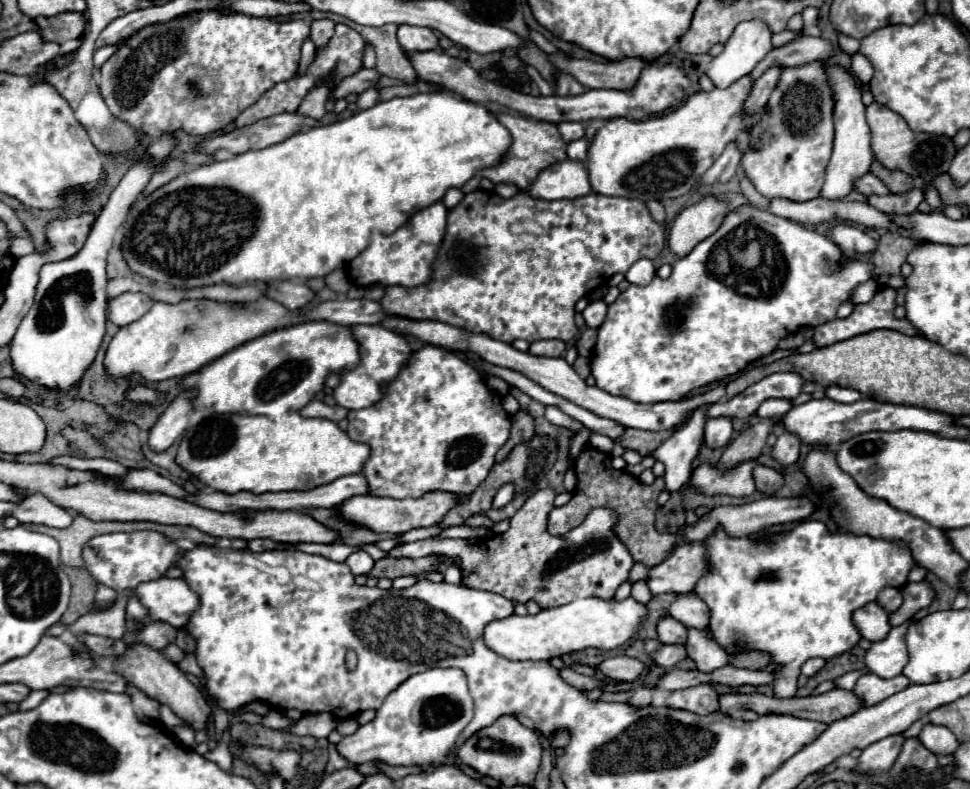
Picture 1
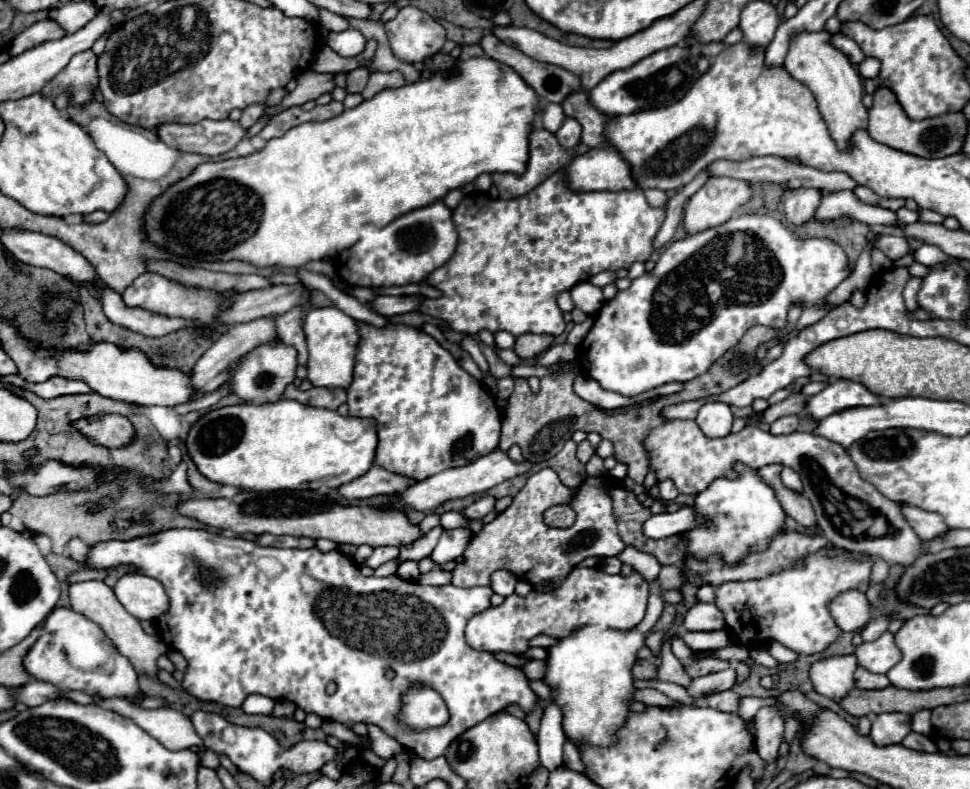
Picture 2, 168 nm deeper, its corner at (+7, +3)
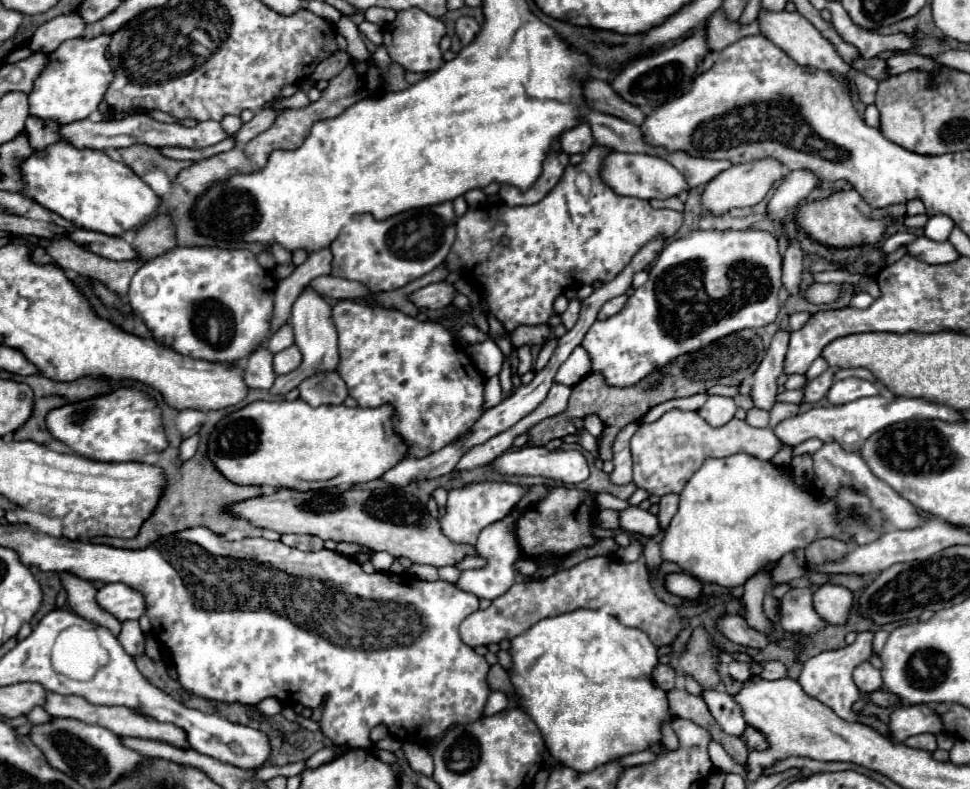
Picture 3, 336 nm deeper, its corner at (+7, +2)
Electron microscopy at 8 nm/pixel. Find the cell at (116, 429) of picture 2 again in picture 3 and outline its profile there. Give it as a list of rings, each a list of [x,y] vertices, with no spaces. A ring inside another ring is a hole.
[[[119,387],[107,395],[97,395],[51,409],[45,417],[45,423],[51,437],[67,445],[73,453],[85,455],[93,461],[121,463],[141,461],[147,453],[159,453],[167,449],[169,441],[161,417],[163,411],[159,403],[147,397],[147,393],[133,387]]]

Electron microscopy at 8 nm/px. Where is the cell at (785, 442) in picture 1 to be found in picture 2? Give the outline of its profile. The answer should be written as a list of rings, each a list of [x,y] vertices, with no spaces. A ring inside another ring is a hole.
[[[783,416],[783,418],[779,418],[779,420],[775,420],[771,424],[771,434],[775,434],[775,436],[791,434],[791,432],[797,430],[797,426],[799,426],[799,418],[797,416]]]

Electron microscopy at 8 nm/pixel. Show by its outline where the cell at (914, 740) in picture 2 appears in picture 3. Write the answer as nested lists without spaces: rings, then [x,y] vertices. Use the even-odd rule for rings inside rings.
[[[931,733],[907,737],[905,739],[905,745],[907,747],[913,747],[913,749],[925,749],[925,751],[935,751],[937,749],[937,741],[935,741],[935,737]]]

